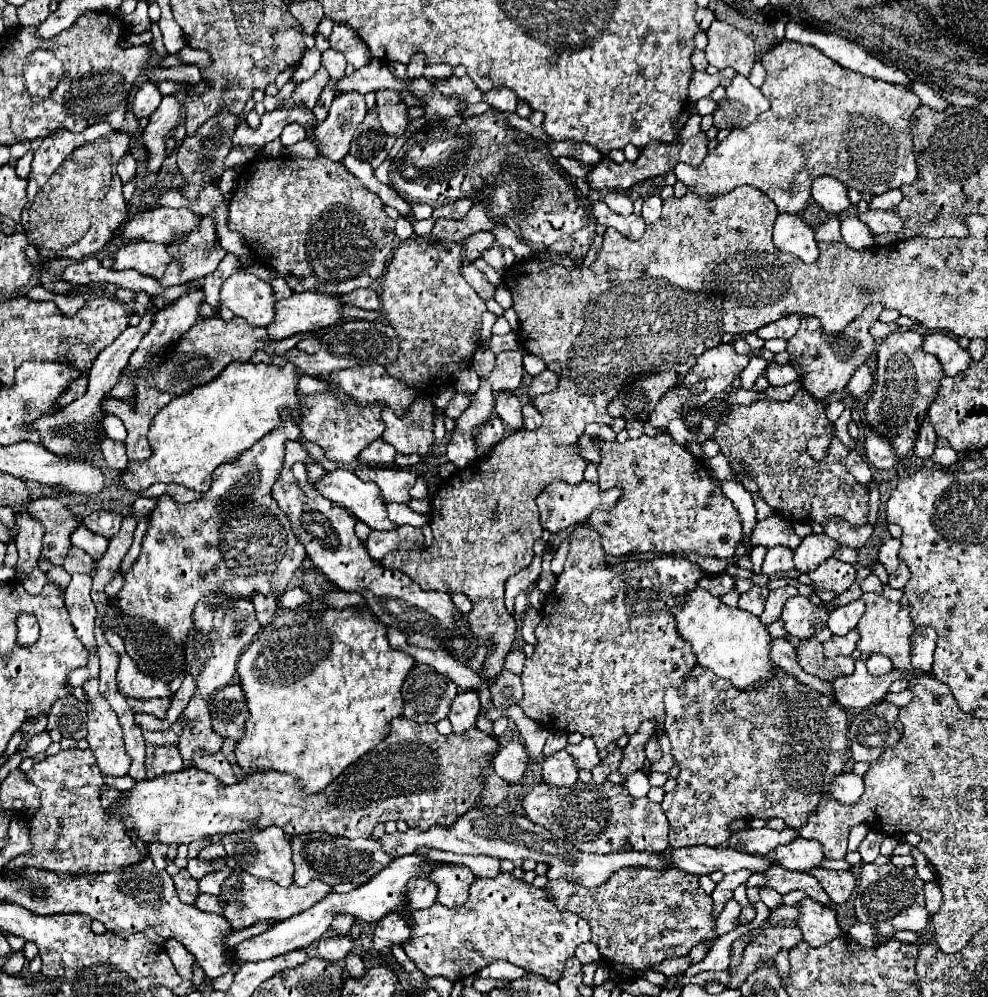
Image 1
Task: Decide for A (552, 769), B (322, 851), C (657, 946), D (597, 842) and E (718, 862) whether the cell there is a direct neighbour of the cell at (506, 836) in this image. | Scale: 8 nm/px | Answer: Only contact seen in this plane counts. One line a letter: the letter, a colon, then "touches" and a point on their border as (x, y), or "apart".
A: apart
B: touches (385, 850)
C: touches (608, 877)
D: touches (586, 851)
E: touches (666, 857)

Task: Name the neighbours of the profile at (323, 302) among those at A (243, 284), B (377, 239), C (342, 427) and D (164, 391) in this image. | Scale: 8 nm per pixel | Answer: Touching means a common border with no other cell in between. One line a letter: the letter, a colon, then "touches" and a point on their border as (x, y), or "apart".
A: touches (274, 314)
B: touches (316, 291)
C: apart
D: touches (278, 339)

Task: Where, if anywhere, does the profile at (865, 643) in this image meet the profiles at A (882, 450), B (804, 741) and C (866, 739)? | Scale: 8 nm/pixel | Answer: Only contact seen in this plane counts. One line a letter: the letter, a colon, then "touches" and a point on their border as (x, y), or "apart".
A: apart
B: apart
C: apart

